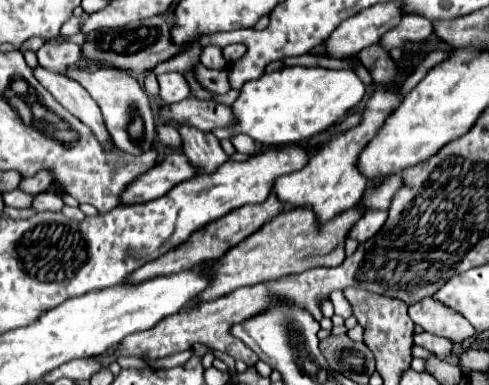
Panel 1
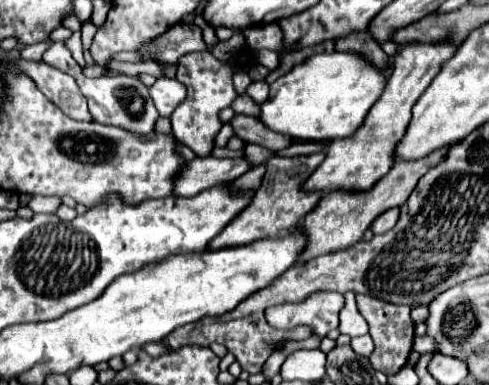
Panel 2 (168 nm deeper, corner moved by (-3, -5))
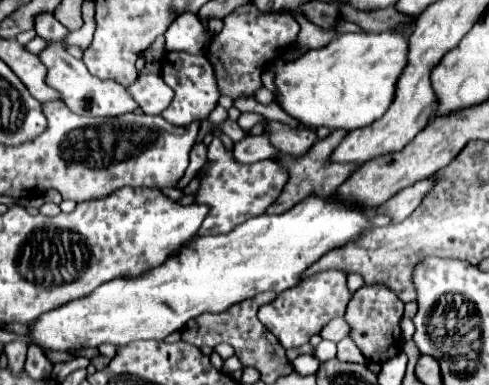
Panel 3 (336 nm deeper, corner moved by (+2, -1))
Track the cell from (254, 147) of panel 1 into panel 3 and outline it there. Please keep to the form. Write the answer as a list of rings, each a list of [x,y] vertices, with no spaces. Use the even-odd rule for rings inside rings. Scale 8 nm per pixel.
[[[214,136],[212,144],[208,146],[208,162],[210,170],[202,176],[200,188],[196,192],[196,202],[206,204],[212,210],[208,212],[198,236],[230,232],[234,230],[234,226],[246,222],[248,218],[264,214],[264,210],[280,196],[280,190],[288,180],[288,174],[286,170],[282,170],[278,160],[262,160],[250,166],[234,162],[232,154],[224,150],[224,144],[218,136]]]

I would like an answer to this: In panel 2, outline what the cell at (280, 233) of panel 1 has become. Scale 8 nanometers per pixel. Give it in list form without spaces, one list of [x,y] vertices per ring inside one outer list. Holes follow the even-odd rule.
[[[445,146],[445,150],[435,150],[419,160],[411,160],[411,162],[399,160],[391,168],[389,174],[385,174],[371,190],[363,190],[363,194],[347,194],[347,190],[327,192],[319,200],[319,204],[303,218],[303,224],[299,224],[307,238],[307,246],[305,246],[299,262],[307,262],[311,258],[343,250],[343,248],[349,248],[351,244],[359,242],[363,238],[365,230],[371,226],[371,222],[379,214],[383,214],[385,210],[389,210],[393,206],[403,206],[403,202],[407,202],[407,198],[409,198],[411,190],[417,186],[419,178],[427,170],[431,170],[433,166],[443,162],[443,158],[447,158],[447,150],[449,150],[449,146]]]

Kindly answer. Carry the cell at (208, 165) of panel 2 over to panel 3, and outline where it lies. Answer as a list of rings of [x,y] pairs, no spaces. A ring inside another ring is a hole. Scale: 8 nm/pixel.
[[[264,134],[260,136],[246,136],[244,140],[240,140],[234,146],[234,160],[238,164],[254,164],[260,160],[268,160],[274,158],[278,154],[278,150],[268,142],[268,138]]]

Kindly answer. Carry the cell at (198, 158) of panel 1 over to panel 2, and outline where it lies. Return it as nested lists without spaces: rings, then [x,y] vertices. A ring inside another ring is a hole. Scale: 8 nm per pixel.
[[[191,52],[179,58],[177,68],[177,80],[185,84],[187,98],[175,108],[175,112],[169,116],[171,130],[175,138],[189,146],[197,156],[209,156],[213,150],[213,138],[223,126],[219,120],[219,112],[235,100],[235,88],[233,88],[233,68],[229,62],[215,58],[211,52]]]

